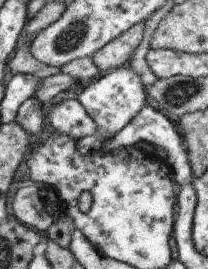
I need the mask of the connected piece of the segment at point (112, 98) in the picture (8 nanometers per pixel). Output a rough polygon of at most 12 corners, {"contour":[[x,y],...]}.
{"contour":[[128,64],[72,93],[99,133],[77,141],[100,150],[147,104]]}

